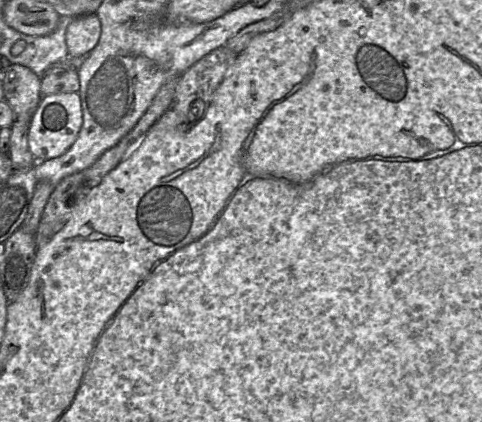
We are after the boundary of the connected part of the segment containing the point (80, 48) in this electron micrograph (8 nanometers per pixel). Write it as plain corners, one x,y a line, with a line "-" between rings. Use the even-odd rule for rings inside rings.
96,14
74,18
66,30
66,45
71,60
81,60
97,45
101,33

